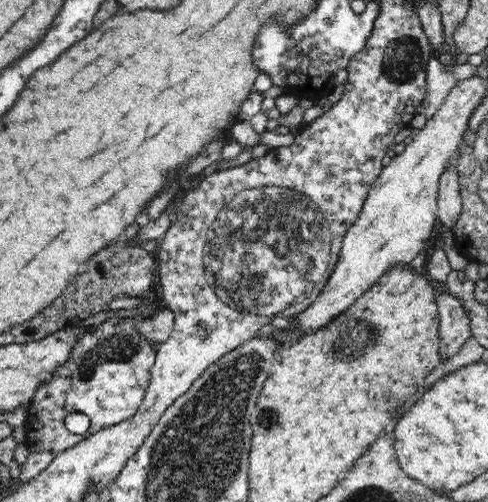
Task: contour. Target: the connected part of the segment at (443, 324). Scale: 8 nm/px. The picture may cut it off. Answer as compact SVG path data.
M451 293L436 294L441 340L439 358L456 356L471 336L471 320L460 298Z

